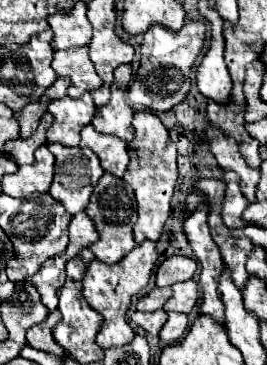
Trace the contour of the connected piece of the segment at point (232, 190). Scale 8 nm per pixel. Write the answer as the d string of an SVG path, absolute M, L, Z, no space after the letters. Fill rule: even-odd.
M230 170L224 172L222 180L226 182L226 198L224 198L224 204L222 204L222 220L232 230L232 228L238 228L238 218L242 218L242 212L246 210L246 206L250 202L244 198L242 190L238 188L238 178L236 178L234 172L230 172Z

